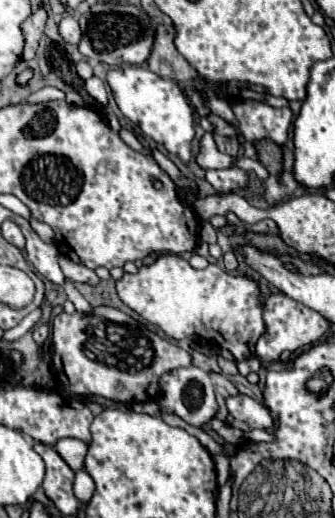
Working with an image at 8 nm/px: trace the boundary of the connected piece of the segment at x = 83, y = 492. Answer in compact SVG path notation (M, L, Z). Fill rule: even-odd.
M85 470L77 472L77 476L75 476L75 496L83 502L89 502L91 496L93 496L93 490L95 490L93 478Z

